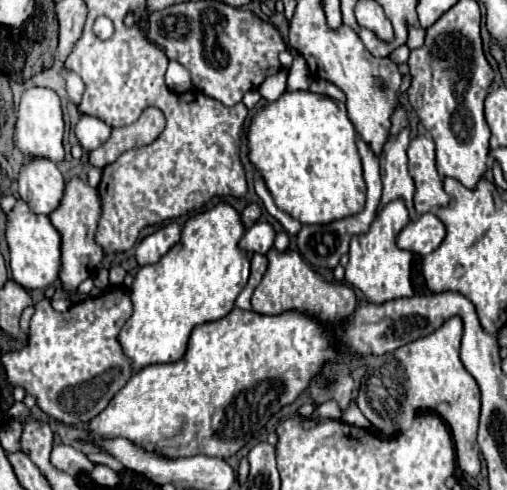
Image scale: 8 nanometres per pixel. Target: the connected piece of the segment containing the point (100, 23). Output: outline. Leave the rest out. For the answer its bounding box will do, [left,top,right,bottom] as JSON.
[94,16,114,40]

